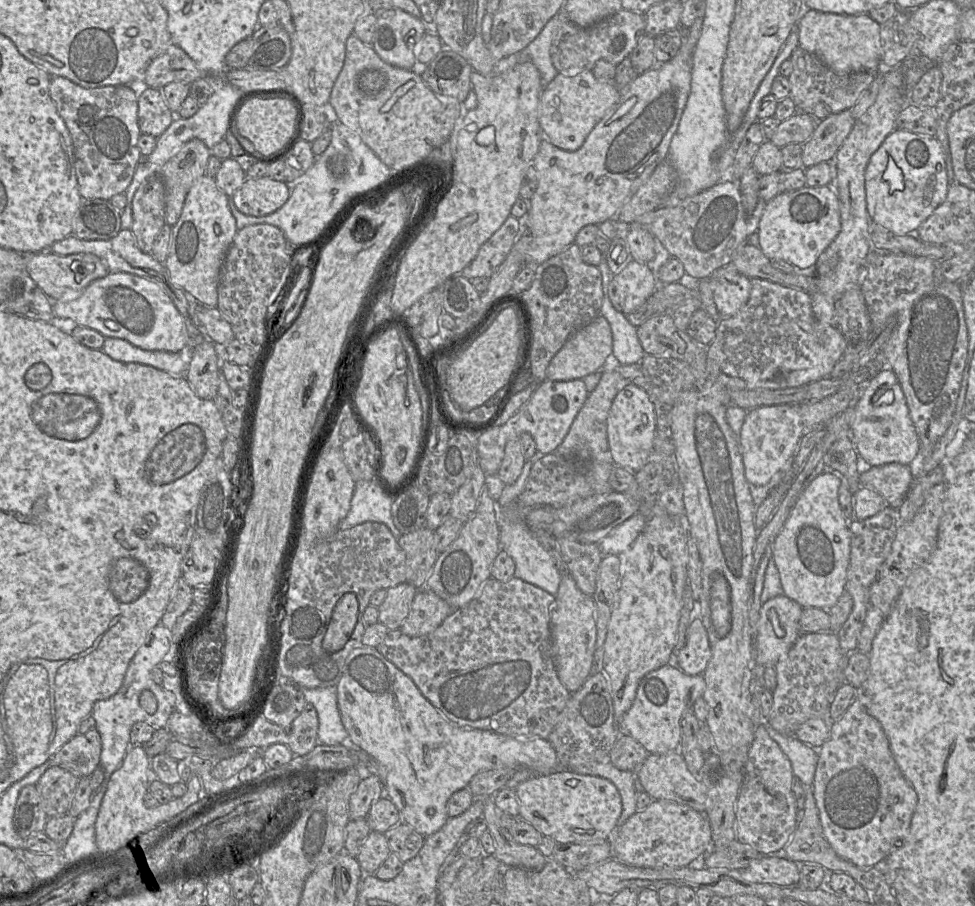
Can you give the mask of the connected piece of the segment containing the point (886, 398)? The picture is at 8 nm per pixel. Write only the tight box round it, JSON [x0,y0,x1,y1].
[851,369,919,467]

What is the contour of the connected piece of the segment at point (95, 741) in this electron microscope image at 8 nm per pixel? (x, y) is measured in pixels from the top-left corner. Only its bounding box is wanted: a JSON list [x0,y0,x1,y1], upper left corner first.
[48,729,101,779]

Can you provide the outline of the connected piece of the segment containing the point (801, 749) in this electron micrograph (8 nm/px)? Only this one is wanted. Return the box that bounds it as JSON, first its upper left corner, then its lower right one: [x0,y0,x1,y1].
[764,722,818,787]

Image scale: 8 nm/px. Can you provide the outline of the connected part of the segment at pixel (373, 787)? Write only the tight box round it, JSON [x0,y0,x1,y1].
[350,775,386,820]

